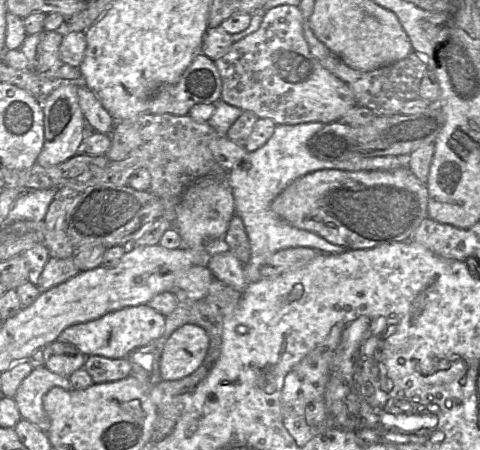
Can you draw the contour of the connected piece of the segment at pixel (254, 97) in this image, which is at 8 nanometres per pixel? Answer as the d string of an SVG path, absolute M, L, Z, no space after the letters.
M278 5L263 15L259 28L234 42L230 50L214 61L222 80L221 100L253 112L258 118L272 119L278 124L301 124L339 121L357 104L350 87L330 71L325 69L309 51L304 39L302 14L298 6Z

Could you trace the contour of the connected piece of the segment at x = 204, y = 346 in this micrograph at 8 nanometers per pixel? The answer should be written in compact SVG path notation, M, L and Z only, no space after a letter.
M185 324L175 330L162 352L162 380L176 381L194 373L205 360L208 349L209 336L202 327Z

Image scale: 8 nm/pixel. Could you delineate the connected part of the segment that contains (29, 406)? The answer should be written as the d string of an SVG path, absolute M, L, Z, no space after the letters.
M45 366L37 367L22 381L14 396L21 418L44 432L50 428L50 419L43 408L43 397L53 387L72 389L67 376L53 373Z

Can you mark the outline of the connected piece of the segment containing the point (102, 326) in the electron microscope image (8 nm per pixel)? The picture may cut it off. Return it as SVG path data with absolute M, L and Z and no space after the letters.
M148 304L125 307L100 318L74 324L66 328L57 339L73 344L86 356L99 355L111 359L125 358L137 347L149 344L163 332L166 317Z

